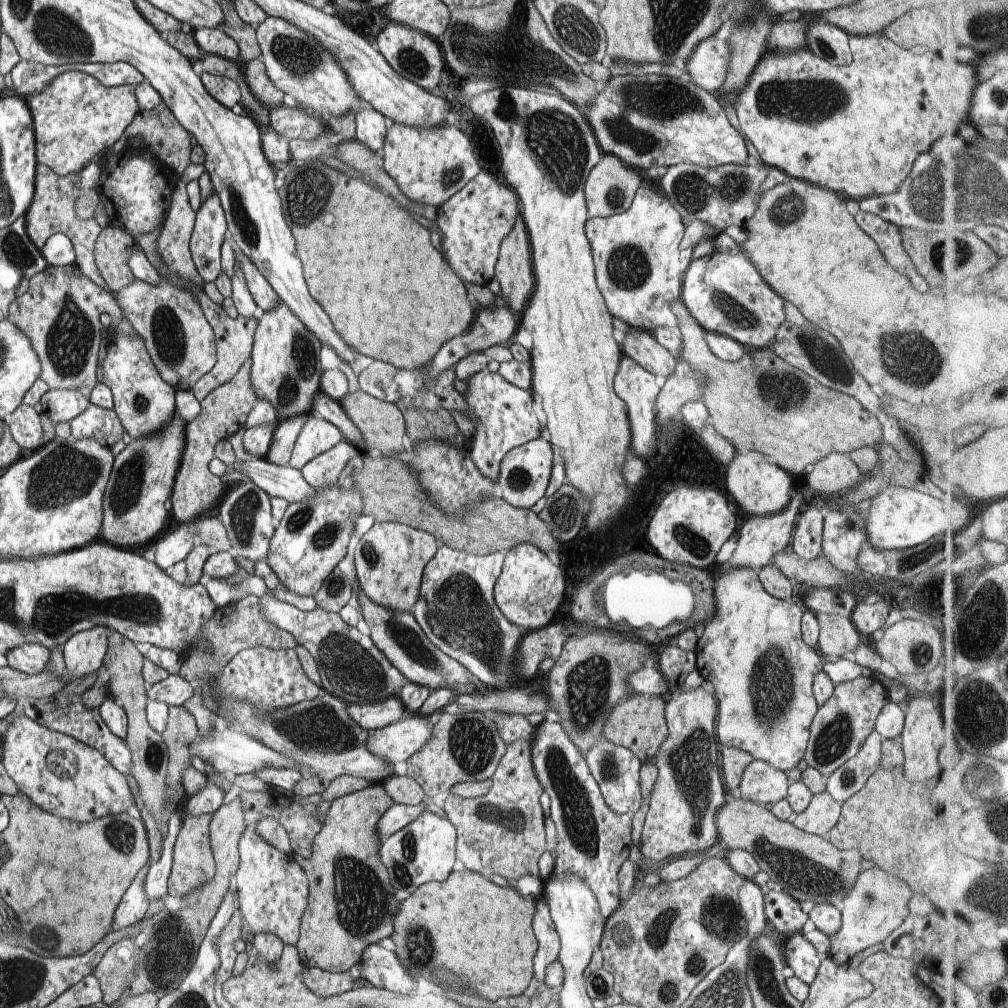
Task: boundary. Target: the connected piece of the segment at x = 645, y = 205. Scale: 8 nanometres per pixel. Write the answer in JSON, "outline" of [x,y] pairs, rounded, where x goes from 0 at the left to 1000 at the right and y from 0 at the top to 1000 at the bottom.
{"outline":[[[637,185],[632,189],[625,207],[621,210],[603,216],[590,215],[581,220],[580,232],[588,249],[592,284],[607,314],[617,317],[625,325],[643,330],[654,324],[666,327],[672,324],[673,319],[666,304],[676,295],[678,273],[687,260],[688,252],[687,247],[680,247],[676,243],[681,223],[665,200],[645,185]]]}

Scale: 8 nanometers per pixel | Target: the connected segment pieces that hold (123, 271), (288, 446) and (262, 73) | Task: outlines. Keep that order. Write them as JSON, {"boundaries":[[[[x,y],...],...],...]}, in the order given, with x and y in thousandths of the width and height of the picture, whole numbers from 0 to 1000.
{"boundaries":[[[[107,224],[95,242],[95,259],[100,272],[113,292],[129,284],[135,276],[127,264],[128,256],[139,248],[125,229]]],[[[303,410],[289,416],[277,417],[264,452],[270,460],[281,463],[287,460],[290,445],[306,413]]],[[[259,58],[246,61],[242,74],[251,95],[261,105],[269,108],[281,103],[282,92],[266,77]]]]}

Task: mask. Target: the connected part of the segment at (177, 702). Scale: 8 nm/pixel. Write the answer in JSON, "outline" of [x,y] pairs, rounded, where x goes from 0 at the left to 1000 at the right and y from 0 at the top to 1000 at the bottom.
{"outline":[[[167,670],[153,678],[146,690],[154,695],[164,696],[168,701],[181,701],[192,687],[192,678],[188,678],[179,670]]]}

